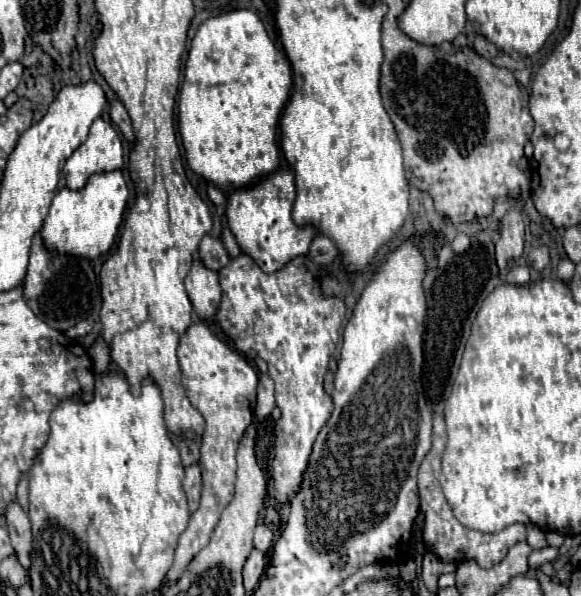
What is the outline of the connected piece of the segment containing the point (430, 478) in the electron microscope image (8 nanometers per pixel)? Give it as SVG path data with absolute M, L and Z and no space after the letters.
M433 413L433 447L431 447L429 455L425 455L425 459L419 467L419 497L421 497L421 511L425 515L423 541L429 545L431 553L437 555L441 561L469 561L469 559L473 559L483 569L491 569L507 555L507 549L513 547L513 543L517 543L517 539L525 539L525 525L515 523L495 535L493 533L479 533L479 531L473 531L473 529L461 525L455 519L455 515L453 515L451 507L447 505L443 491L439 487L443 449L445 449L445 421L441 415Z

